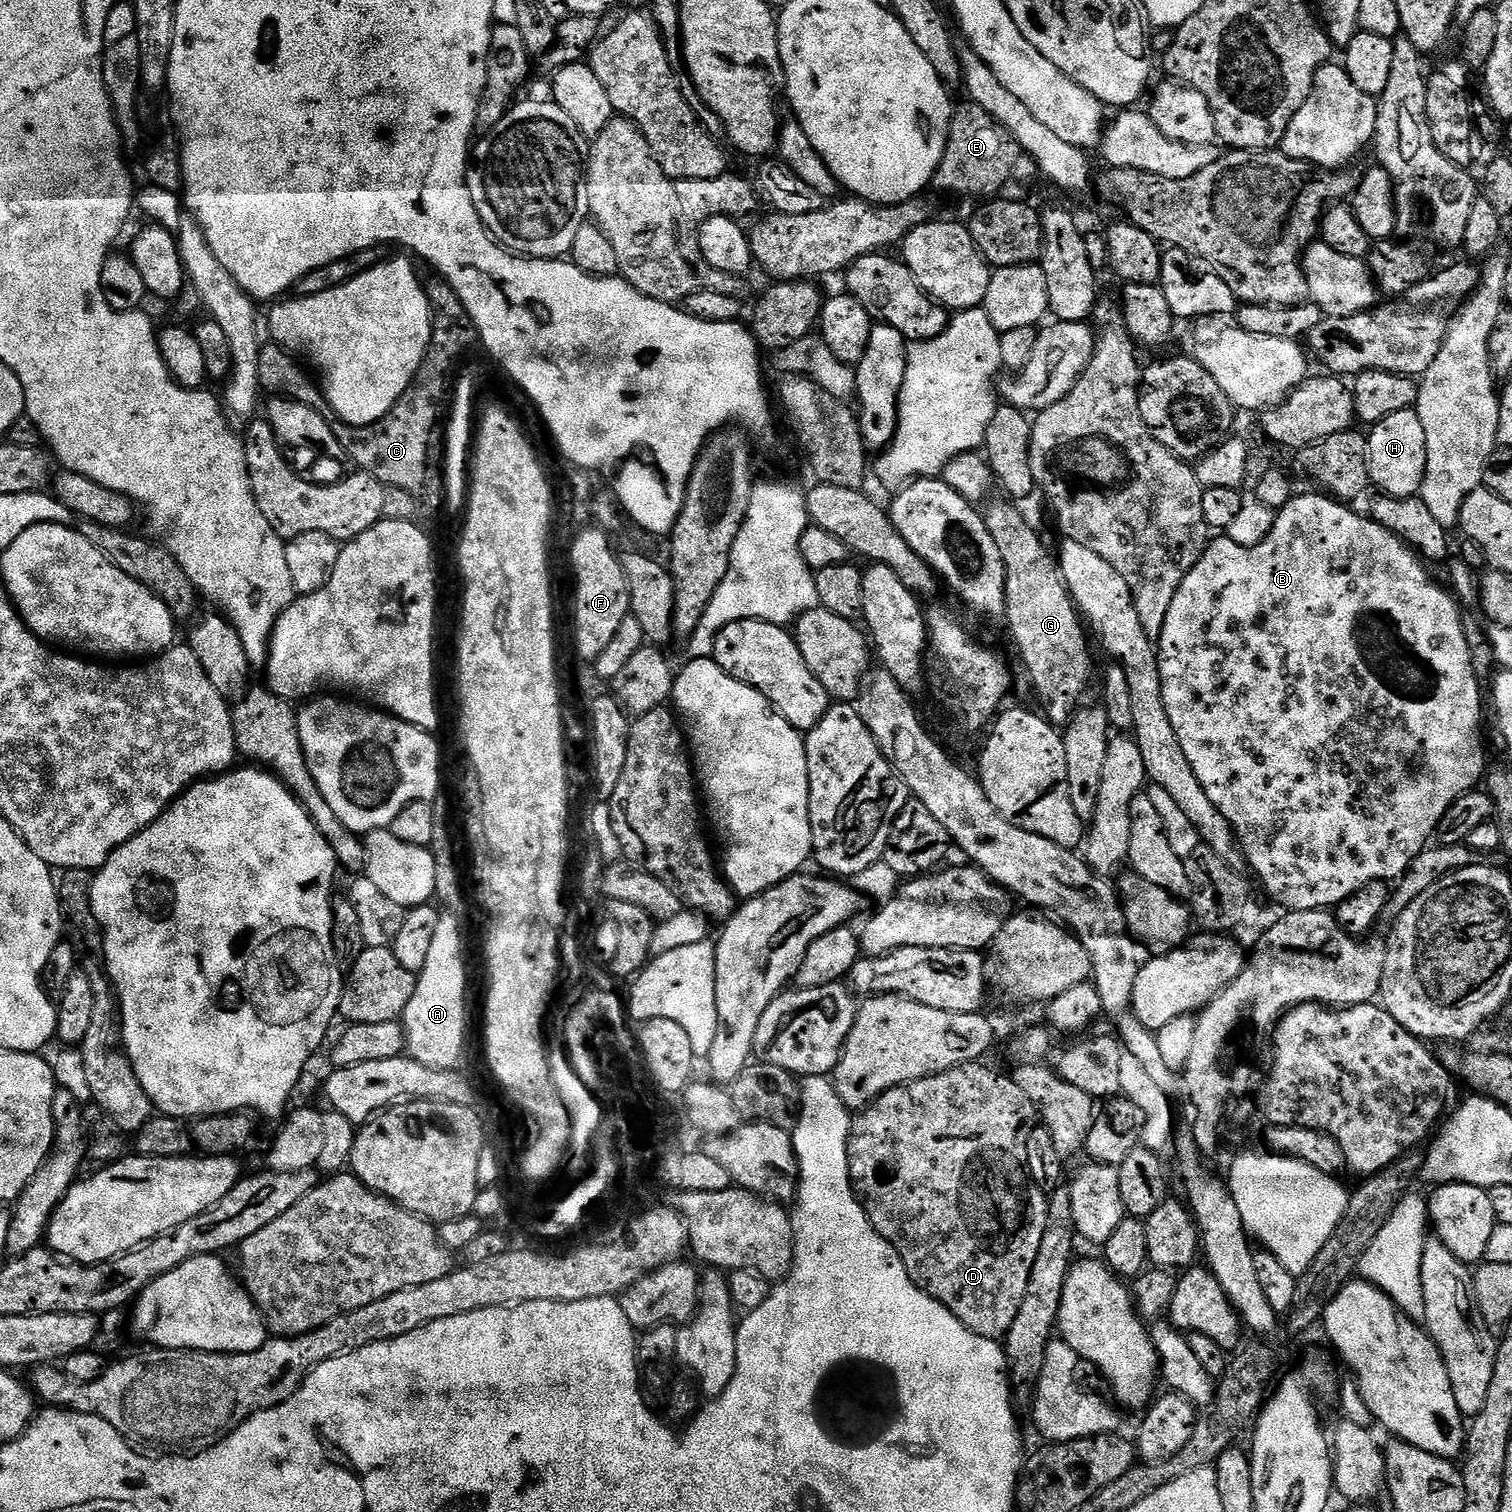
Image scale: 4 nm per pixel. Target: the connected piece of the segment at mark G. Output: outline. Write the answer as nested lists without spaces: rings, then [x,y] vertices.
[[[999,498],[982,515],[990,530],[990,538],[994,538],[994,546],[998,546],[998,554],[1002,554],[1004,563],[1004,611],[1008,628],[1012,631],[1012,640],[1028,667],[1028,676],[1044,703],[1042,712],[1053,725],[1064,726],[1081,707],[1084,695],[1088,692],[1088,676],[1092,672],[1092,652],[1088,649],[1089,633],[1082,623],[1082,617],[1072,602],[1072,596],[1064,585],[1060,566],[1055,555],[1048,553],[1044,540],[1024,521],[1015,503]]]

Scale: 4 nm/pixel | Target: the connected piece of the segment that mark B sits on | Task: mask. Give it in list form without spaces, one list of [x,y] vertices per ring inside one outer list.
[[[1296,494],[1296,495],[1293,495],[1293,498],[1292,498],[1292,501],[1291,501],[1291,502],[1289,502],[1289,503],[1288,503],[1288,505],[1286,505],[1286,506],[1285,506],[1285,508],[1281,508],[1281,509],[1279,509],[1279,511],[1277,511],[1277,512],[1276,512],[1276,521],[1275,521],[1275,522],[1274,522],[1274,526],[1273,526],[1273,527],[1272,527],[1272,529],[1271,529],[1271,530],[1270,530],[1270,534],[1266,534],[1266,538],[1265,538],[1265,539],[1264,539],[1264,540],[1263,540],[1263,541],[1262,541],[1262,542],[1258,542],[1258,546],[1254,546],[1254,547],[1253,547],[1253,548],[1247,548],[1247,547],[1246,547],[1246,546],[1238,546],[1238,544],[1237,544],[1237,543],[1236,543],[1236,542],[1234,542],[1234,541],[1233,541],[1233,540],[1231,540],[1231,539],[1230,539],[1230,537],[1228,537],[1228,535],[1226,535],[1226,534],[1220,534],[1220,535],[1217,535],[1217,536],[1220,536],[1220,537],[1218,537],[1218,538],[1217,538],[1217,540],[1215,540],[1215,538],[1212,538],[1212,539],[1209,539],[1209,540],[1208,540],[1208,541],[1207,541],[1207,544],[1206,544],[1206,547],[1205,547],[1205,549],[1204,549],[1204,551],[1203,551],[1203,552],[1201,552],[1201,553],[1200,553],[1200,557],[1199,557],[1199,558],[1198,558],[1198,562],[1197,562],[1197,563],[1196,563],[1196,565],[1195,565],[1195,566],[1193,566],[1193,567],[1192,567],[1192,569],[1191,569],[1191,570],[1190,570],[1190,574],[1186,574],[1186,578],[1182,578],[1182,586],[1178,586],[1178,594],[1174,594],[1174,602],[1170,602],[1170,611],[1168,611],[1168,613],[1166,613],[1166,622],[1162,622],[1162,630],[1161,630],[1161,631],[1160,631],[1160,638],[1159,638],[1159,641],[1158,641],[1158,655],[1159,655],[1159,657],[1160,657],[1160,673],[1161,673],[1161,674],[1162,674],[1162,702],[1166,702],[1166,714],[1170,714],[1170,726],[1174,726],[1174,734],[1178,734],[1178,742],[1179,742],[1179,743],[1180,743],[1180,744],[1181,744],[1181,746],[1182,746],[1182,754],[1186,754],[1186,758],[1187,758],[1187,759],[1188,759],[1188,760],[1189,760],[1189,762],[1190,762],[1190,766],[1194,766],[1194,774],[1198,774],[1198,782],[1202,782],[1202,790],[1206,790],[1206,795],[1207,795],[1207,797],[1209,797],[1209,798],[1210,798],[1210,802],[1214,802],[1214,806],[1216,806],[1216,807],[1217,807],[1217,808],[1218,808],[1218,810],[1219,810],[1219,811],[1220,811],[1220,812],[1221,812],[1221,813],[1222,813],[1222,814],[1223,814],[1223,816],[1224,816],[1224,817],[1225,817],[1225,818],[1226,818],[1226,822],[1228,822],[1228,823],[1229,823],[1229,825],[1230,825],[1230,827],[1231,827],[1231,828],[1232,828],[1232,831],[1233,831],[1233,832],[1235,832],[1235,833],[1236,833],[1236,842],[1237,842],[1237,844],[1239,844],[1239,846],[1240,846],[1240,850],[1241,850],[1241,852],[1243,852],[1243,854],[1244,854],[1244,862],[1245,862],[1245,865],[1247,865],[1247,867],[1248,867],[1248,868],[1249,868],[1249,869],[1250,869],[1250,868],[1251,868],[1251,867],[1252,867],[1252,872],[1253,872],[1253,874],[1254,874],[1254,875],[1256,875],[1256,876],[1257,876],[1257,878],[1258,878],[1258,879],[1260,879],[1260,884],[1261,884],[1261,886],[1262,886],[1262,887],[1264,887],[1264,888],[1265,888],[1265,890],[1266,890],[1266,891],[1268,891],[1268,892],[1269,892],[1269,894],[1270,894],[1270,895],[1272,895],[1272,900],[1273,900],[1273,902],[1274,902],[1274,903],[1276,903],[1276,904],[1281,904],[1281,906],[1282,906],[1282,907],[1281,907],[1281,909],[1284,909],[1284,910],[1291,910],[1291,911],[1294,911],[1294,912],[1301,912],[1301,911],[1302,911],[1302,910],[1314,910],[1314,909],[1315,909],[1315,908],[1318,908],[1318,909],[1321,909],[1321,910],[1332,910],[1332,909],[1335,909],[1335,907],[1336,907],[1336,905],[1338,905],[1338,904],[1341,904],[1341,903],[1342,903],[1342,901],[1344,901],[1344,900],[1345,900],[1345,898],[1346,898],[1346,897],[1348,897],[1348,896],[1349,896],[1349,895],[1350,895],[1350,894],[1354,894],[1354,893],[1355,893],[1355,892],[1356,892],[1356,891],[1358,891],[1358,889],[1359,889],[1359,888],[1360,888],[1360,887],[1362,887],[1362,885],[1364,885],[1364,884],[1369,884],[1369,883],[1370,883],[1370,882],[1374,882],[1374,881],[1375,881],[1375,880],[1382,880],[1382,881],[1385,881],[1385,882],[1395,882],[1395,881],[1397,881],[1397,880],[1399,880],[1399,879],[1400,879],[1400,877],[1401,877],[1401,876],[1403,876],[1403,874],[1404,874],[1404,871],[1405,871],[1405,870],[1406,870],[1406,869],[1408,869],[1408,867],[1409,867],[1409,866],[1410,866],[1410,862],[1414,862],[1414,858],[1418,858],[1418,854],[1419,854],[1419,853],[1420,853],[1420,852],[1423,852],[1423,851],[1424,851],[1424,849],[1425,849],[1425,848],[1427,848],[1427,847],[1429,847],[1429,844],[1430,844],[1430,841],[1431,841],[1431,840],[1428,840],[1428,839],[1430,839],[1430,838],[1431,838],[1431,836],[1432,836],[1432,839],[1433,839],[1433,836],[1434,836],[1434,833],[1435,833],[1435,832],[1436,832],[1436,831],[1437,831],[1437,829],[1439,829],[1439,826],[1440,826],[1440,819],[1441,819],[1441,818],[1442,818],[1442,814],[1446,814],[1446,810],[1450,810],[1450,806],[1451,806],[1451,805],[1452,805],[1452,803],[1454,803],[1454,802],[1455,802],[1455,801],[1456,801],[1456,799],[1458,799],[1458,797],[1460,797],[1460,796],[1461,796],[1461,795],[1462,795],[1462,794],[1466,794],[1466,793],[1467,793],[1467,792],[1470,792],[1470,791],[1473,791],[1473,789],[1475,789],[1475,788],[1476,788],[1476,787],[1477,787],[1477,785],[1479,785],[1479,784],[1476,784],[1476,783],[1478,783],[1478,782],[1479,782],[1479,780],[1480,780],[1480,783],[1481,783],[1481,781],[1483,781],[1483,780],[1484,780],[1484,779],[1485,779],[1485,776],[1486,776],[1486,763],[1485,763],[1485,764],[1484,764],[1484,740],[1483,740],[1483,738],[1482,738],[1482,737],[1480,737],[1480,686],[1482,686],[1482,680],[1481,680],[1481,679],[1480,679],[1480,678],[1479,678],[1479,677],[1477,677],[1477,676],[1476,676],[1476,674],[1475,674],[1475,672],[1474,672],[1474,668],[1473,668],[1473,666],[1471,666],[1471,652],[1470,652],[1470,646],[1468,646],[1468,645],[1467,645],[1467,642],[1466,642],[1466,635],[1465,635],[1465,634],[1464,634],[1464,633],[1463,633],[1463,630],[1464,630],[1464,619],[1465,619],[1465,617],[1464,617],[1464,616],[1463,616],[1463,615],[1462,615],[1462,613],[1461,613],[1461,614],[1460,614],[1460,611],[1462,611],[1462,608],[1461,608],[1461,605],[1460,605],[1460,604],[1459,604],[1459,603],[1458,603],[1458,601],[1457,601],[1457,599],[1456,599],[1456,597],[1455,597],[1455,595],[1453,595],[1453,593],[1452,593],[1452,592],[1451,592],[1451,591],[1449,591],[1449,589],[1448,589],[1448,588],[1447,588],[1447,587],[1444,587],[1444,588],[1445,588],[1445,589],[1444,589],[1444,588],[1439,588],[1439,586],[1438,586],[1438,585],[1436,585],[1436,584],[1435,584],[1435,582],[1434,582],[1434,581],[1432,581],[1432,580],[1431,580],[1431,578],[1430,578],[1430,577],[1428,577],[1428,572],[1427,572],[1427,570],[1426,570],[1426,569],[1424,569],[1424,568],[1423,568],[1423,566],[1424,566],[1424,567],[1425,567],[1425,565],[1424,565],[1424,564],[1423,564],[1423,563],[1422,563],[1422,560],[1421,560],[1421,557],[1419,557],[1419,556],[1417,556],[1417,555],[1416,555],[1416,553],[1415,553],[1415,552],[1413,552],[1413,551],[1412,551],[1412,549],[1411,549],[1411,548],[1409,548],[1409,547],[1408,547],[1408,545],[1406,545],[1406,544],[1403,544],[1403,542],[1401,542],[1401,540],[1399,540],[1399,538],[1397,538],[1397,536],[1395,536],[1395,535],[1394,535],[1394,534],[1390,534],[1390,533],[1389,533],[1389,532],[1387,532],[1387,531],[1386,531],[1386,530],[1385,530],[1385,528],[1383,528],[1383,527],[1382,527],[1382,526],[1378,526],[1378,525],[1377,525],[1377,524],[1375,524],[1375,523],[1374,523],[1374,521],[1373,521],[1373,520],[1372,520],[1372,519],[1370,519],[1370,518],[1369,518],[1369,517],[1368,517],[1368,516],[1367,516],[1367,515],[1364,515],[1364,514],[1361,514],[1361,516],[1359,516],[1359,514],[1358,514],[1358,513],[1356,513],[1356,512],[1351,512],[1351,510],[1350,510],[1350,509],[1348,509],[1348,508],[1351,508],[1351,507],[1349,507],[1349,505],[1348,505],[1348,504],[1347,504],[1347,503],[1344,503],[1344,502],[1341,502],[1341,501],[1339,501],[1339,500],[1337,500],[1337,499],[1335,499],[1335,498],[1329,498],[1329,497],[1328,497],[1328,496],[1327,496],[1327,495],[1324,495],[1324,494],[1319,494],[1319,495],[1320,495],[1320,496],[1300,496],[1300,494]]]

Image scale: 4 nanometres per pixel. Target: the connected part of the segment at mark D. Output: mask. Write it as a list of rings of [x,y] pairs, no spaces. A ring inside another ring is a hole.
[[[973,1062],[886,1090],[855,1117],[850,1133],[852,1183],[874,1230],[882,1234],[890,1246],[894,1246],[898,1258],[902,1258],[902,1266],[906,1266],[906,1274],[910,1274],[916,1288],[942,1302],[942,1306],[946,1306],[946,1310],[950,1310],[950,1314],[954,1314],[962,1326],[974,1330],[974,1334],[982,1338],[997,1342],[1003,1341],[1010,1326],[1014,1326],[1014,1318],[1018,1318],[1018,1310],[1022,1310],[1022,1298],[1026,1298],[1026,1282],[1030,1282],[1030,1270],[1034,1270],[1034,1258],[1038,1258],[1038,1246],[1042,1246],[1042,1230],[1046,1230],[1048,1196],[1037,1184],[1033,1184],[1028,1175],[1028,1140],[1037,1124],[1036,1108],[1030,1098],[1022,1094],[1011,1075],[1003,1076],[987,1068],[984,1062]]]

